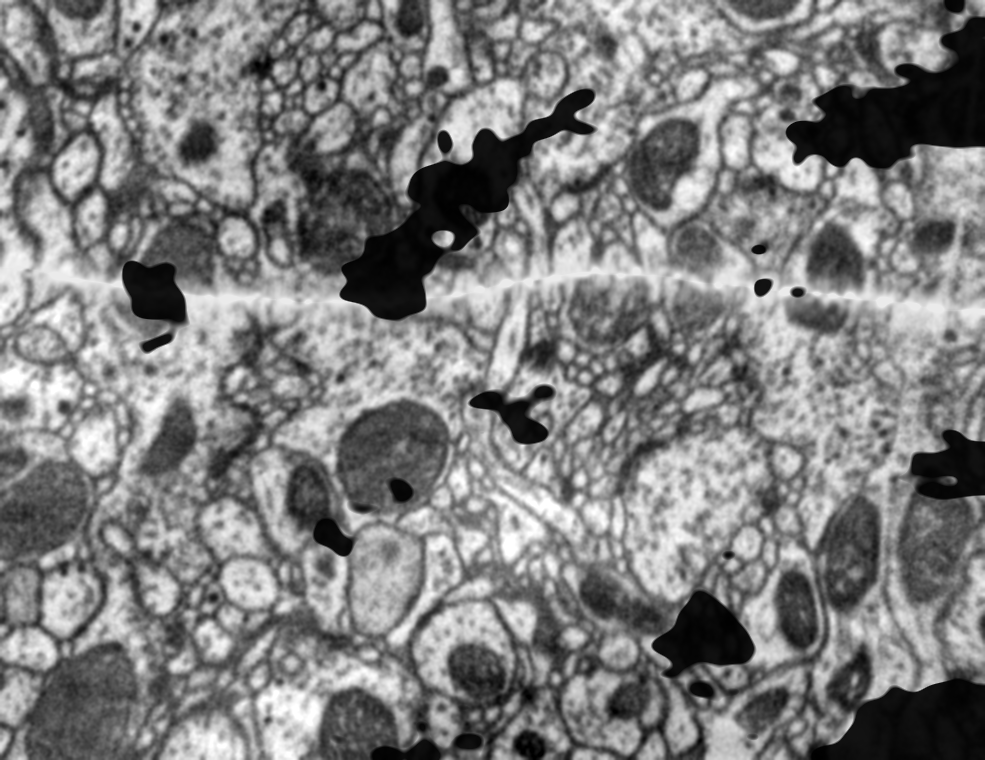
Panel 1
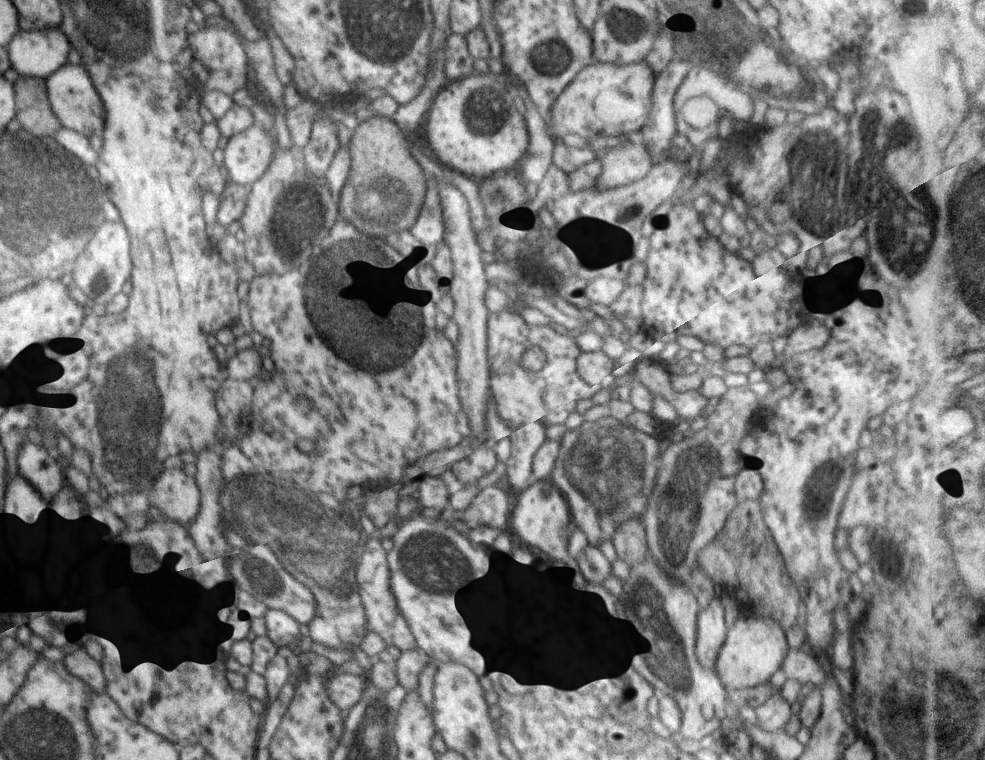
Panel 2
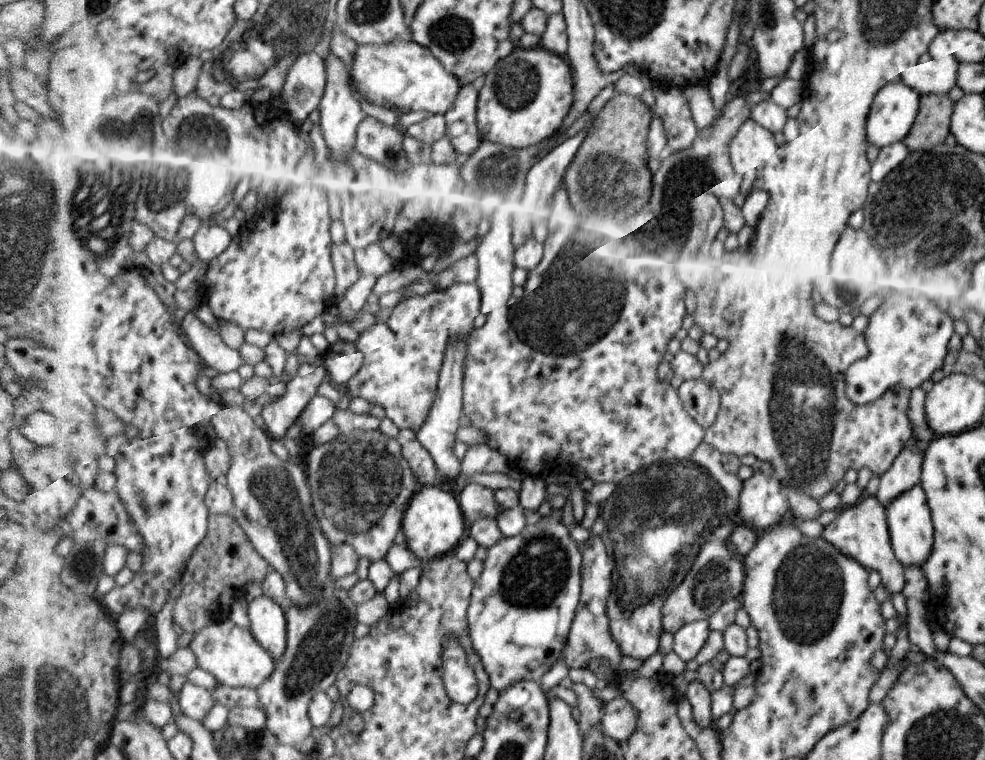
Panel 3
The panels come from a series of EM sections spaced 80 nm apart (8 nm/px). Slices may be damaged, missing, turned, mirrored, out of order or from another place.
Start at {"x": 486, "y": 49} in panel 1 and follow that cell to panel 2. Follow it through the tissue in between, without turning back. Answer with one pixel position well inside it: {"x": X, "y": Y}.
{"x": 463, "y": 721}

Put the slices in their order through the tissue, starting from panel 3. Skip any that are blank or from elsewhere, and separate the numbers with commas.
3, 2, 1

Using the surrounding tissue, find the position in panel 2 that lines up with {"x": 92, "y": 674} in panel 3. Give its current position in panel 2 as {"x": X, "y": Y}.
{"x": 869, "y": 674}

